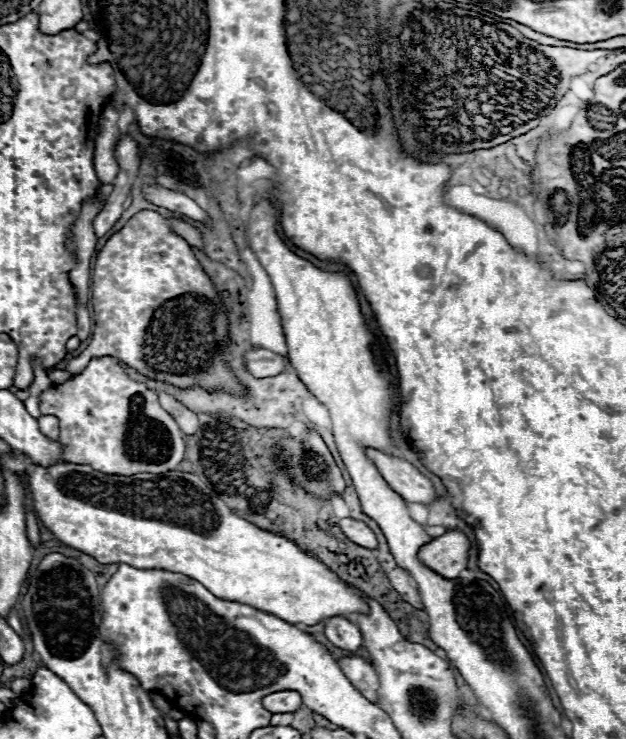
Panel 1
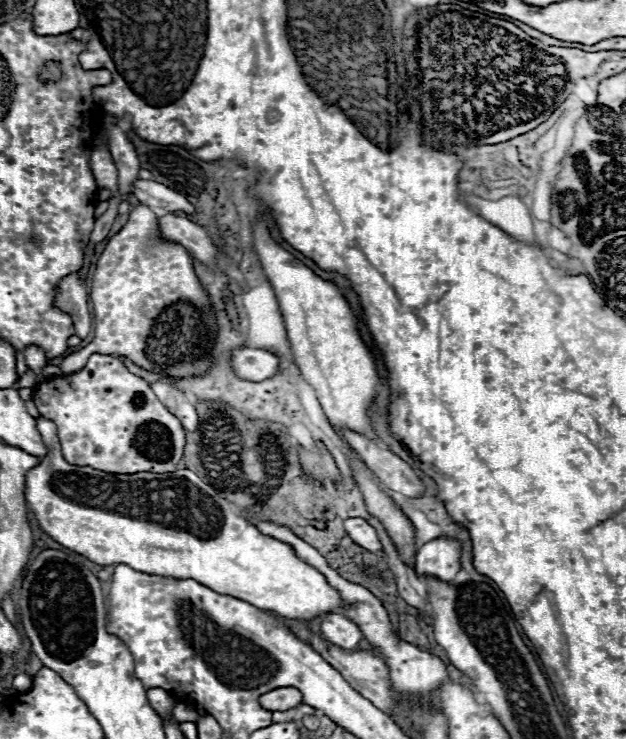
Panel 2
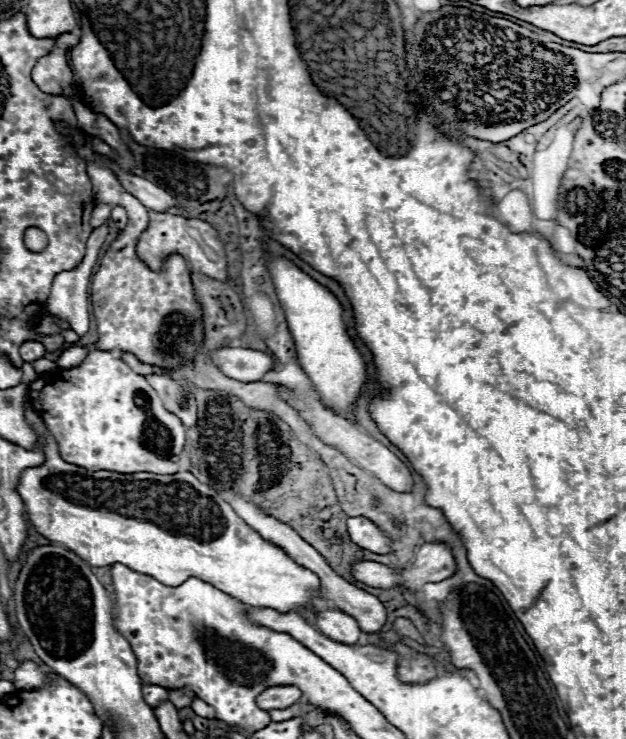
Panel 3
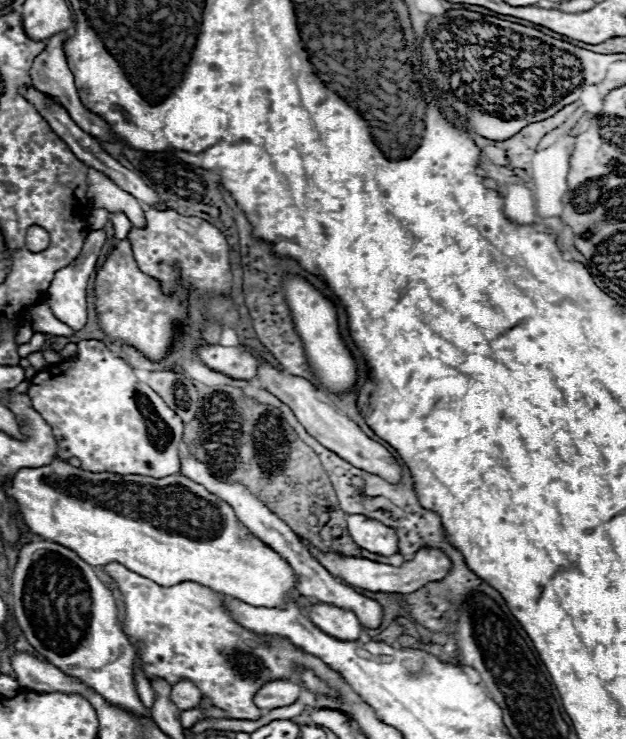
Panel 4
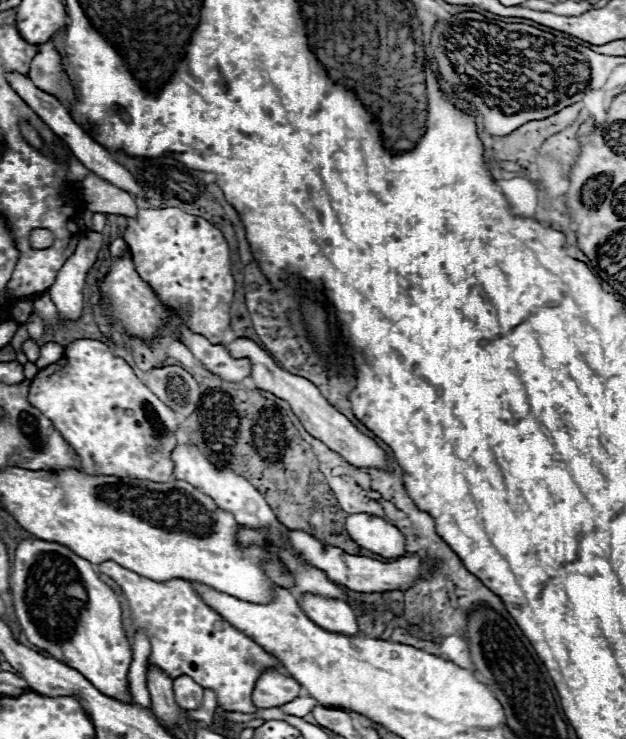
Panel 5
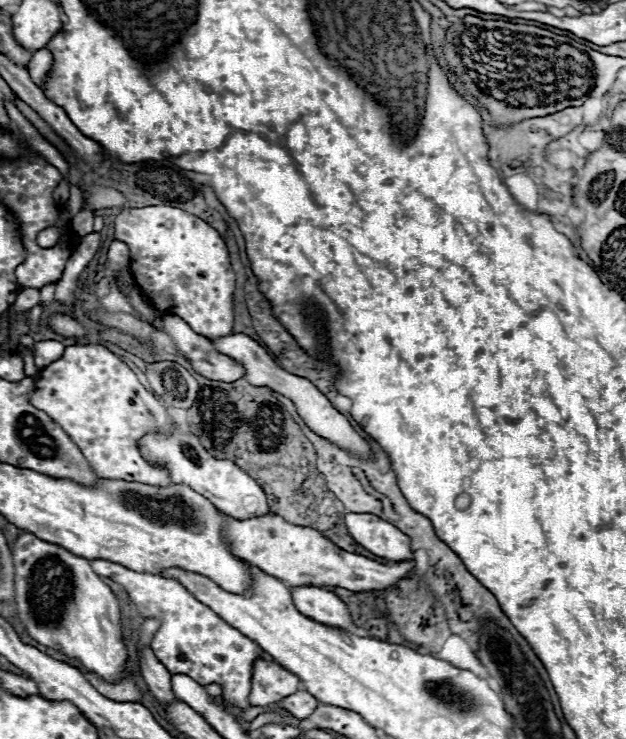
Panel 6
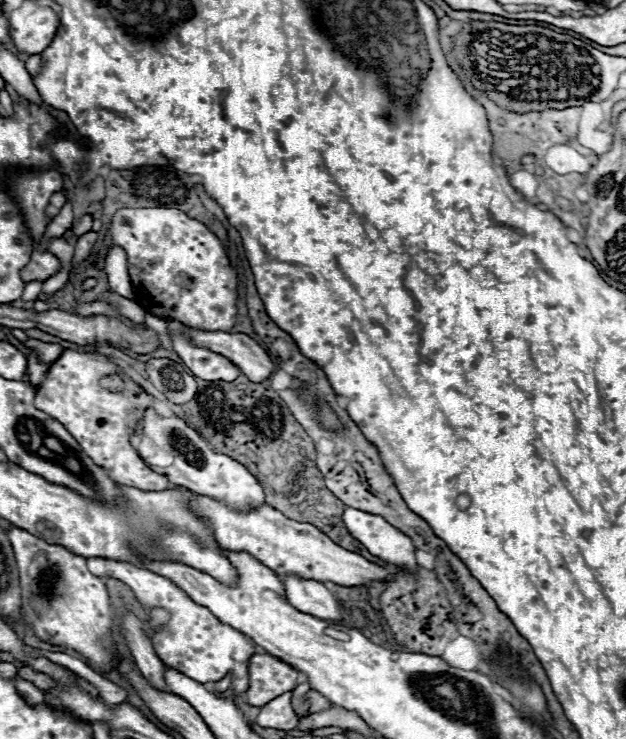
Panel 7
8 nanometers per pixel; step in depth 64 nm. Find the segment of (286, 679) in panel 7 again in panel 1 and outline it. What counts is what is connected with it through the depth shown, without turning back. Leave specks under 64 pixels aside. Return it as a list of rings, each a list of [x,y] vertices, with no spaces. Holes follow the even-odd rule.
[[[280,690],[274,694],[264,696],[262,700],[264,708],[270,710],[272,714],[286,714],[286,712],[296,712],[302,706],[302,698],[298,692],[292,690]]]

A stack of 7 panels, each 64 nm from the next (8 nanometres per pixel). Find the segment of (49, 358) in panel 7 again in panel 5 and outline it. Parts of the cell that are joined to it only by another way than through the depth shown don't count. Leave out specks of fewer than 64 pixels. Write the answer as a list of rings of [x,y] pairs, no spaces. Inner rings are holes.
[[[48,342],[40,348],[40,358],[36,362],[38,368],[46,368],[46,364],[54,364],[54,360],[60,360],[64,356],[64,346]]]

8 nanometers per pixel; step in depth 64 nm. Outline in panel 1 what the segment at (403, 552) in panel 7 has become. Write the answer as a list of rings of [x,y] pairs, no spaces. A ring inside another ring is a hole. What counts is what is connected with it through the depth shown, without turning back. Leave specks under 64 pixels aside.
[[[344,518],[344,520],[338,522],[338,526],[346,534],[346,538],[352,540],[354,544],[370,548],[370,550],[374,550],[378,546],[374,532],[364,522],[358,522],[358,520],[352,520],[352,518]]]

